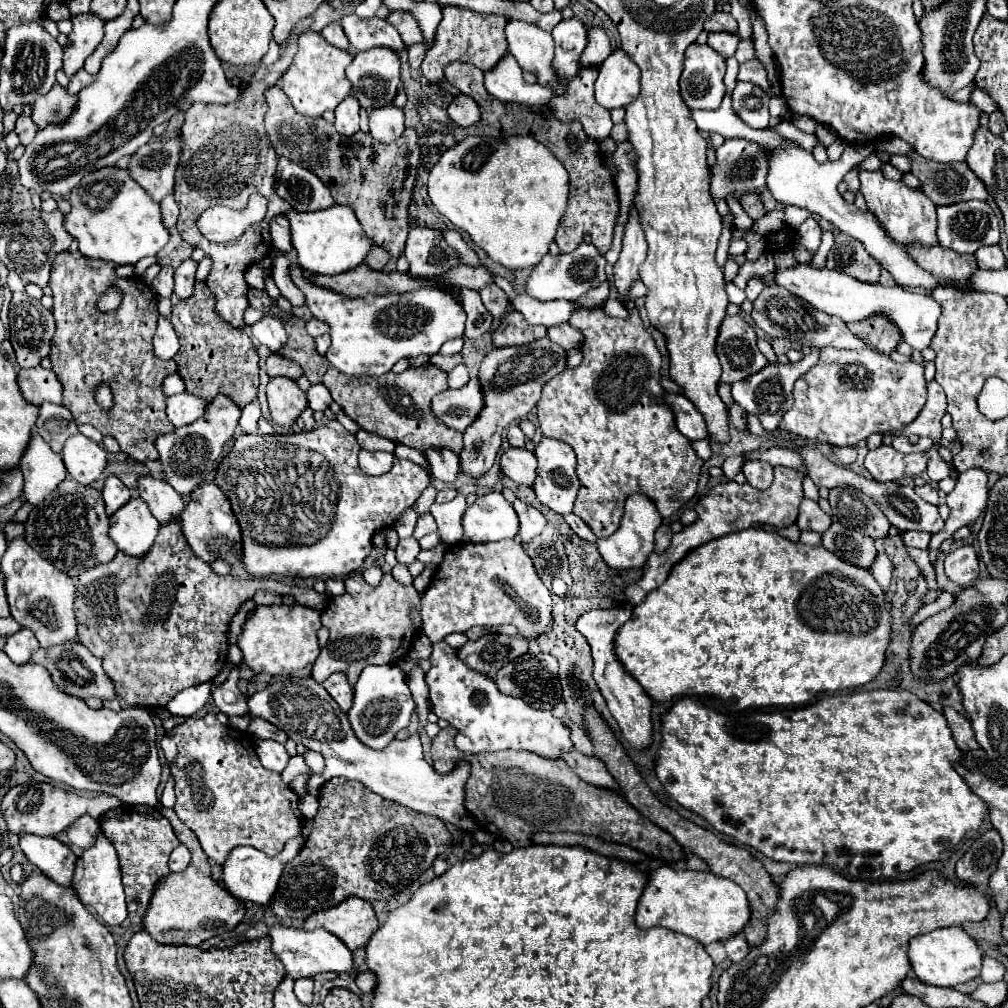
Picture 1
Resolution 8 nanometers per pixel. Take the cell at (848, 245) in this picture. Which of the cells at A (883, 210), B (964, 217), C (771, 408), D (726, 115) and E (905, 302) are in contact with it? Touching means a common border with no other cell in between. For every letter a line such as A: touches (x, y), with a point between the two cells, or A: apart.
A: apart
B: apart
C: apart
D: touches (864, 248)
E: touches (850, 276)

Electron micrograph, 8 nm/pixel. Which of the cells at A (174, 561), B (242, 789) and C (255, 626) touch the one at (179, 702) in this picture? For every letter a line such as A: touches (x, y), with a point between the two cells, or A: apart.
A: touches (187, 688)
B: touches (195, 715)
C: apart

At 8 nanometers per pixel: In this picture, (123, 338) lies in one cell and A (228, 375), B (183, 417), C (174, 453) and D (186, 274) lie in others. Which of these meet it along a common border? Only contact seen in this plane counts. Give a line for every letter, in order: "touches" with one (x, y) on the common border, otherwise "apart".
A: touches (176, 364)
B: touches (167, 415)
C: touches (158, 438)
D: apart

